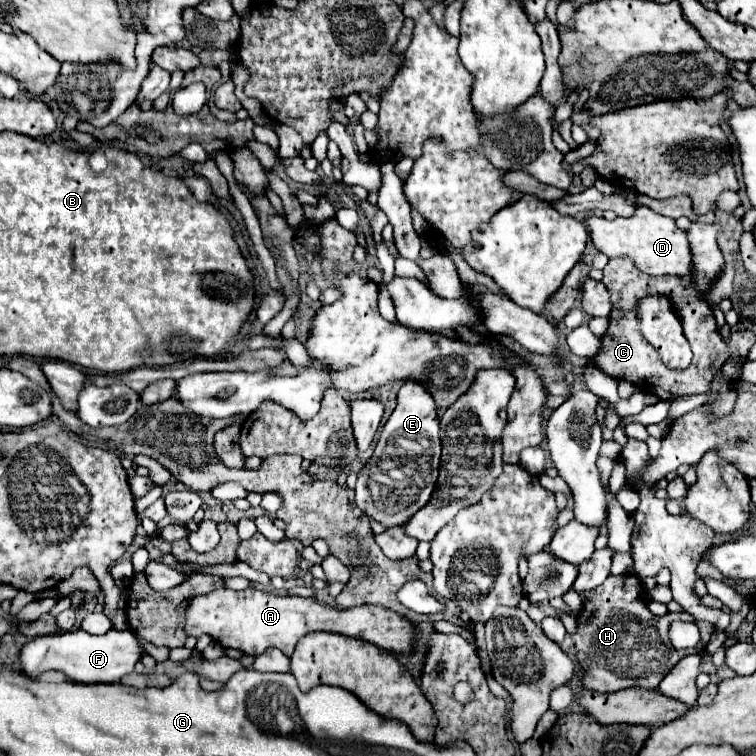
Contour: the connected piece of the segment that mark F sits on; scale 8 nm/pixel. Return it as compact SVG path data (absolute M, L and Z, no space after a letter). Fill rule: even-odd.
M82 629L68 631L50 637L34 637L20 649L20 671L30 677L38 677L48 671L60 671L74 683L116 683L124 675L134 671L142 649L138 647L132 631L110 629L104 635L90 635Z

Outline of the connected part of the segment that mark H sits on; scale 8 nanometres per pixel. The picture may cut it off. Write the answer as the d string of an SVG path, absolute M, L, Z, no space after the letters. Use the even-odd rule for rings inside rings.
M610 575L600 587L596 587L594 591L588 591L582 595L582 611L578 615L578 631L576 635L572 635L574 643L576 643L576 659L582 667L582 683L586 689L594 689L600 693L612 693L618 689L626 689L626 687L644 687L644 689L656 689L658 683L664 679L664 675L688 653L696 653L696 649L686 649L686 651L676 651L670 645L668 639L668 627L672 621L694 621L692 615L688 615L686 611L682 613L666 613L664 617L656 617L648 611L646 607L646 597L642 591L642 583L640 577L636 575ZM610 665L640 665L640 677L632 679L632 677L620 677L618 673L614 673L610 669Z

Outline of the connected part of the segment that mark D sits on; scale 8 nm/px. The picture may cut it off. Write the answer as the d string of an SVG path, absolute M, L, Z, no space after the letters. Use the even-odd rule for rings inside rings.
M638 207L632 217L616 217L608 221L604 217L588 217L586 219L592 243L608 257L628 255L636 261L640 271L648 275L692 275L692 251L686 239L686 233L676 227L674 219L654 213L648 207Z

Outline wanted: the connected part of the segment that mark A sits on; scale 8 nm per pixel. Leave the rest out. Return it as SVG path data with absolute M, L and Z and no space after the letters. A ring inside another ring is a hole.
M222 587L212 593L190 599L186 607L186 635L192 635L192 637L210 635L222 647L240 649L246 655L253 657L262 655L262 651L270 647L276 647L284 655L290 657L294 653L298 639L316 631L356 637L394 653L408 653L414 643L414 625L406 621L404 617L400 617L398 613L378 607L378 605L336 609L336 607L318 603L316 599L274 595L274 593L266 593L252 587L244 591Z

